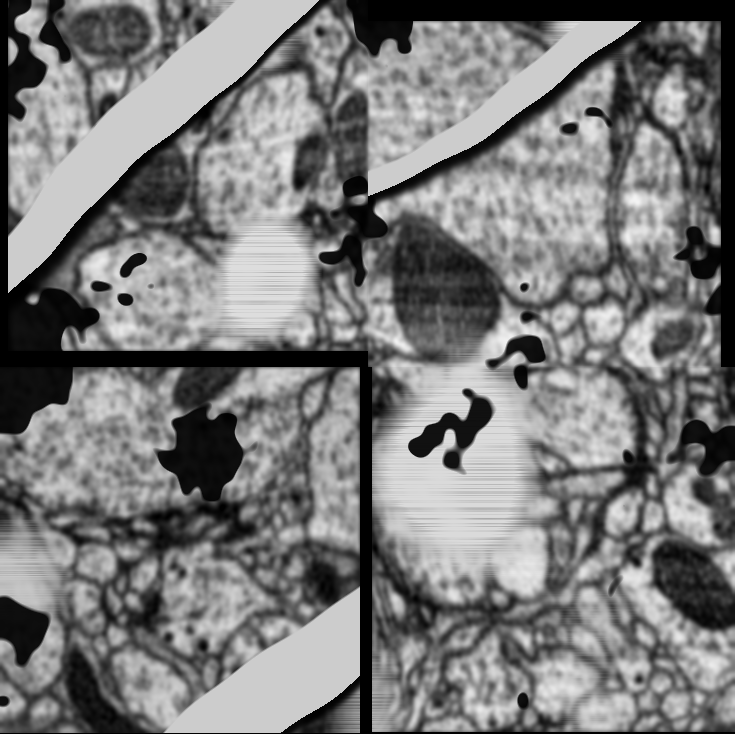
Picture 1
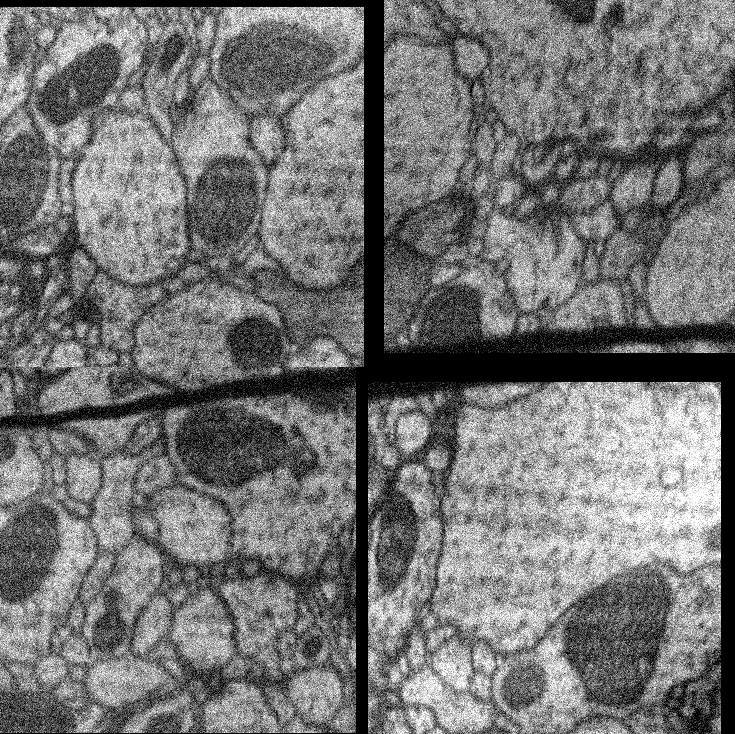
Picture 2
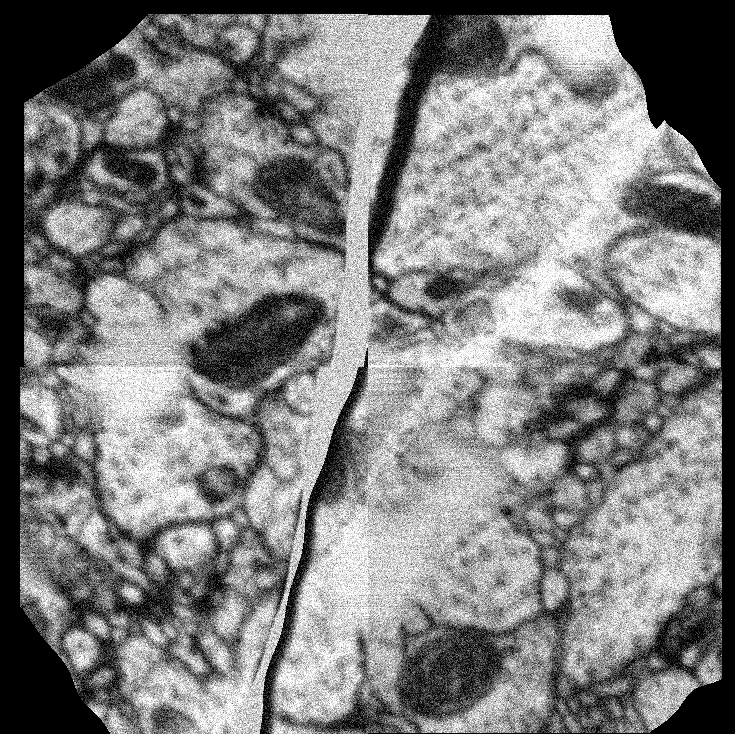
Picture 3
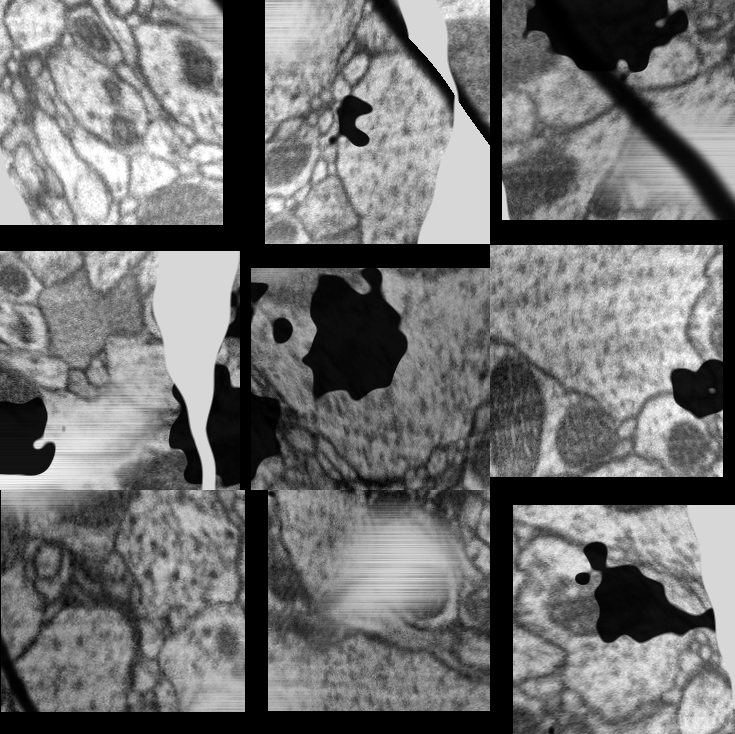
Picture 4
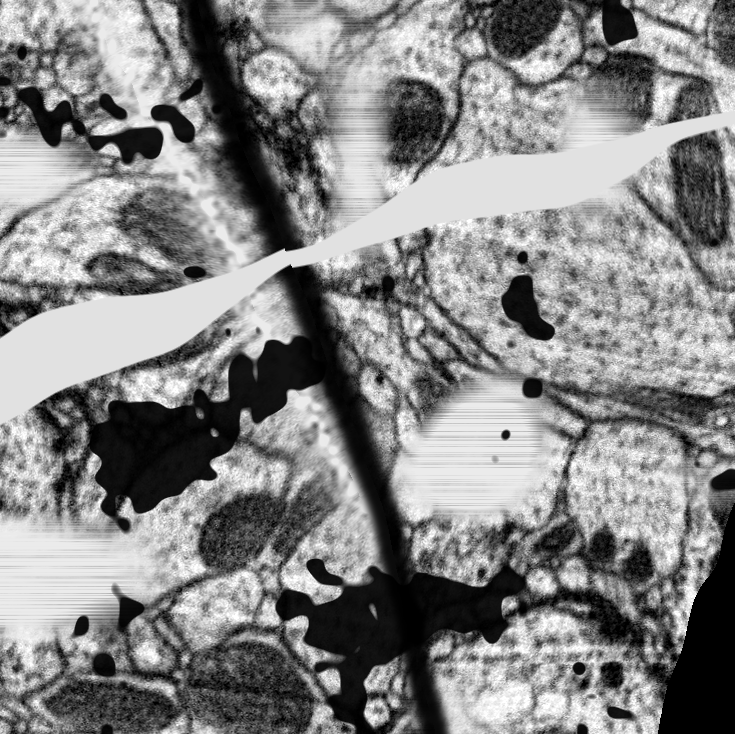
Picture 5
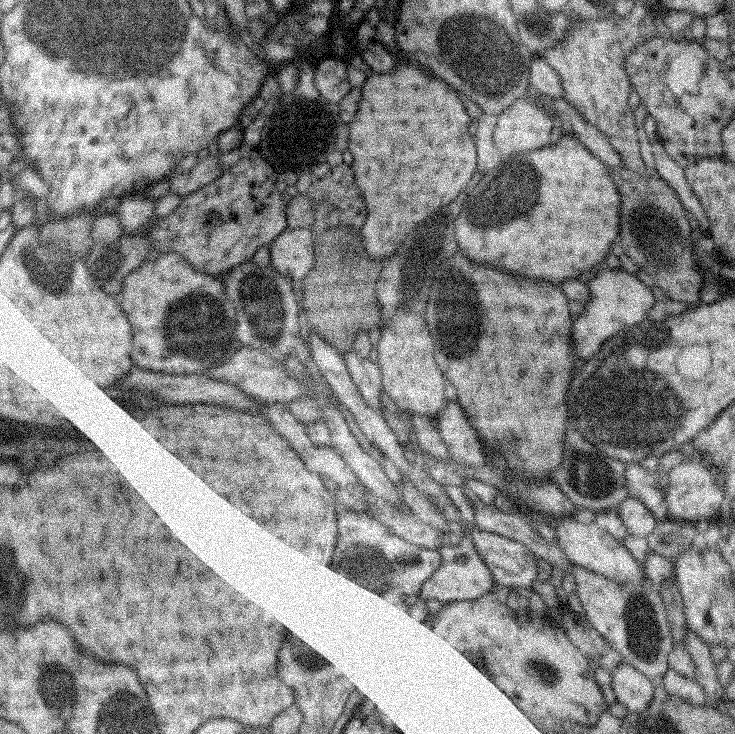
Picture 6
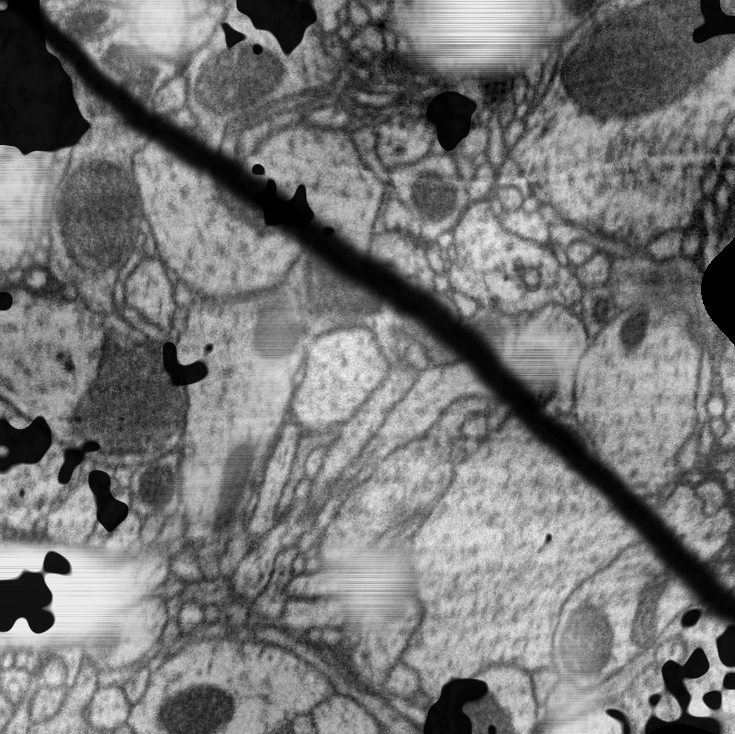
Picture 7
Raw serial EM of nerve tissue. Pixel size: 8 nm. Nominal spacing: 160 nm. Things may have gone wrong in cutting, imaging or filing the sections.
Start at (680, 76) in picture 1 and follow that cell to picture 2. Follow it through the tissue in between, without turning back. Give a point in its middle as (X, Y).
(413, 430)

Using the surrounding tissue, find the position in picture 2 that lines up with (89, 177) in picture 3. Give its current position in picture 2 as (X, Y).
(261, 664)

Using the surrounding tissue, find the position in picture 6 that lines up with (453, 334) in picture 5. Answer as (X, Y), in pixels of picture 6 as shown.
(278, 425)

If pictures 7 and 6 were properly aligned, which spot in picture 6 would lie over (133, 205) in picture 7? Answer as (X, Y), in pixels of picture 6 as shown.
(619, 222)

